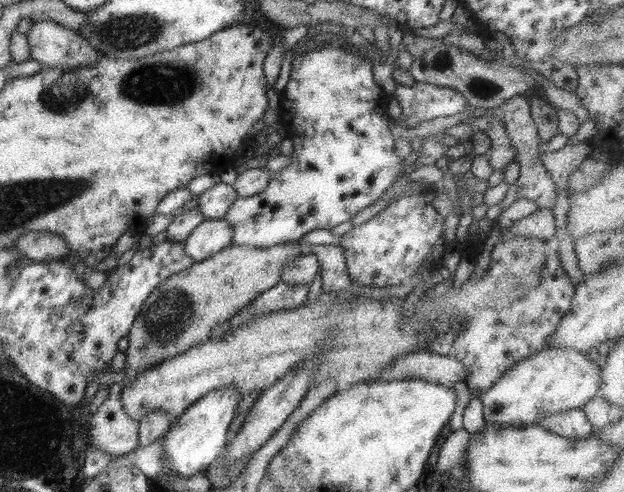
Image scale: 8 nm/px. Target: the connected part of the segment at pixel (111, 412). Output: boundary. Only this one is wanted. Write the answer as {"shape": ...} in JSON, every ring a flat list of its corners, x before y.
{"shape":[[124,382,110,385,110,394,90,417,87,444,112,458,124,456,139,447,139,425,129,418,120,399]]}

